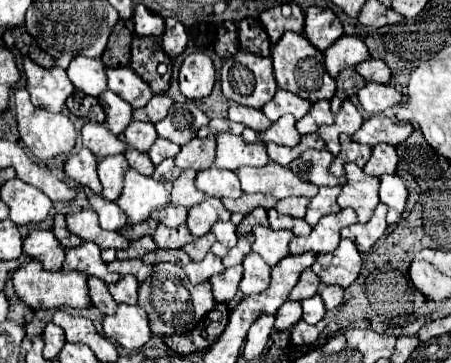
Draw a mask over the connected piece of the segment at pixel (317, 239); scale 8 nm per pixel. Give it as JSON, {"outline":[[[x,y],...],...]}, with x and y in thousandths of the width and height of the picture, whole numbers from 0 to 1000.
{"outline":[[[758,576],[745,592],[723,592],[710,603],[710,614],[692,631],[687,647],[678,653],[652,653],[643,664],[643,697],[665,702],[678,691],[692,697],[732,697],[749,680],[754,664],[754,636],[772,620],[789,614],[789,587],[785,576]]]}

